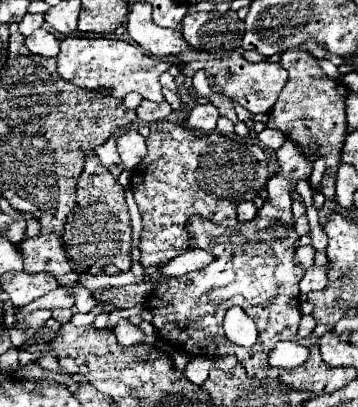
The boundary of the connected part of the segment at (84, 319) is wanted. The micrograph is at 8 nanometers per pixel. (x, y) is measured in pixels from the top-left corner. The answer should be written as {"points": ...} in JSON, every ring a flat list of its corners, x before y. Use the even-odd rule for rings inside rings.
{"points":[[97,303,97,307,93,309,93,311,89,311,89,313,75,313,75,315,71,318,71,323,75,325,75,327,85,327,85,325,91,325,93,321,95,321,95,317,103,311,107,307,107,303]]}

